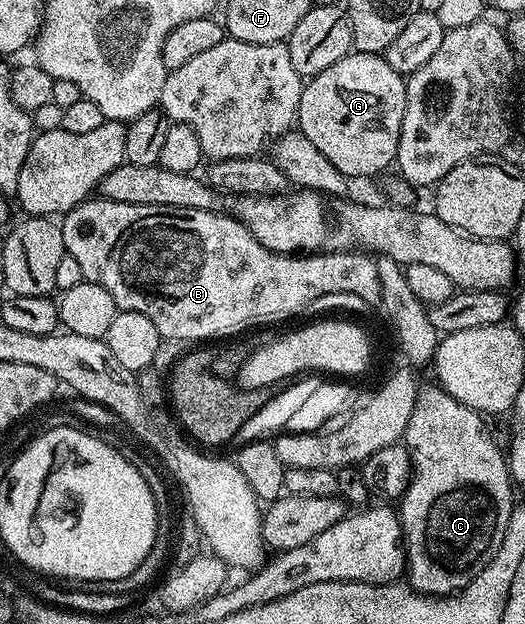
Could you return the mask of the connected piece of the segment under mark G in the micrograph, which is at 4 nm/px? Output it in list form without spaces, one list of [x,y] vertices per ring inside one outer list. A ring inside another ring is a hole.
[[[351,51],[339,63],[331,63],[327,71],[308,78],[304,82],[297,108],[296,128],[315,143],[317,150],[331,161],[347,178],[376,178],[397,159],[399,135],[403,127],[405,110],[406,78],[379,53],[358,53]]]

